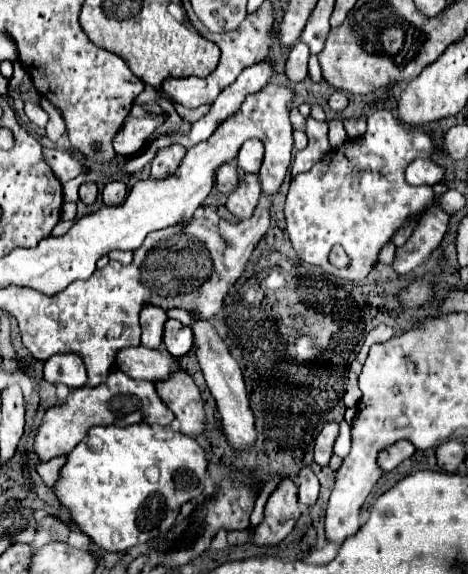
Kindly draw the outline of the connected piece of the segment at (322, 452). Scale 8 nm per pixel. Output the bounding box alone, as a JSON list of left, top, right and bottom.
[315,423,339,465]

